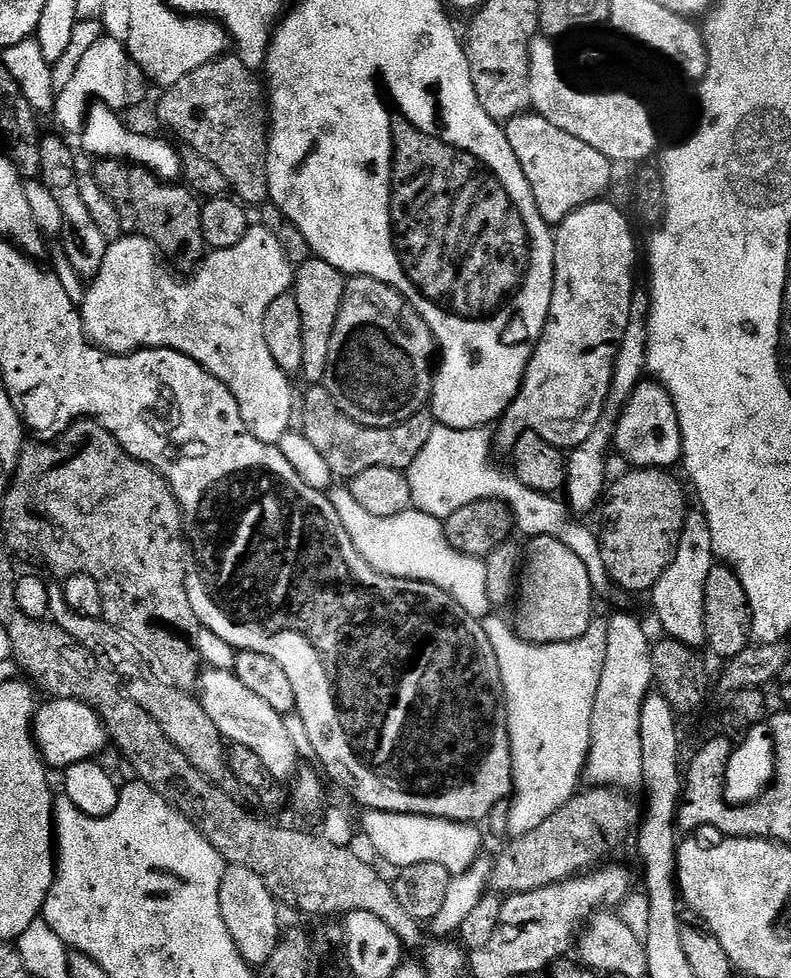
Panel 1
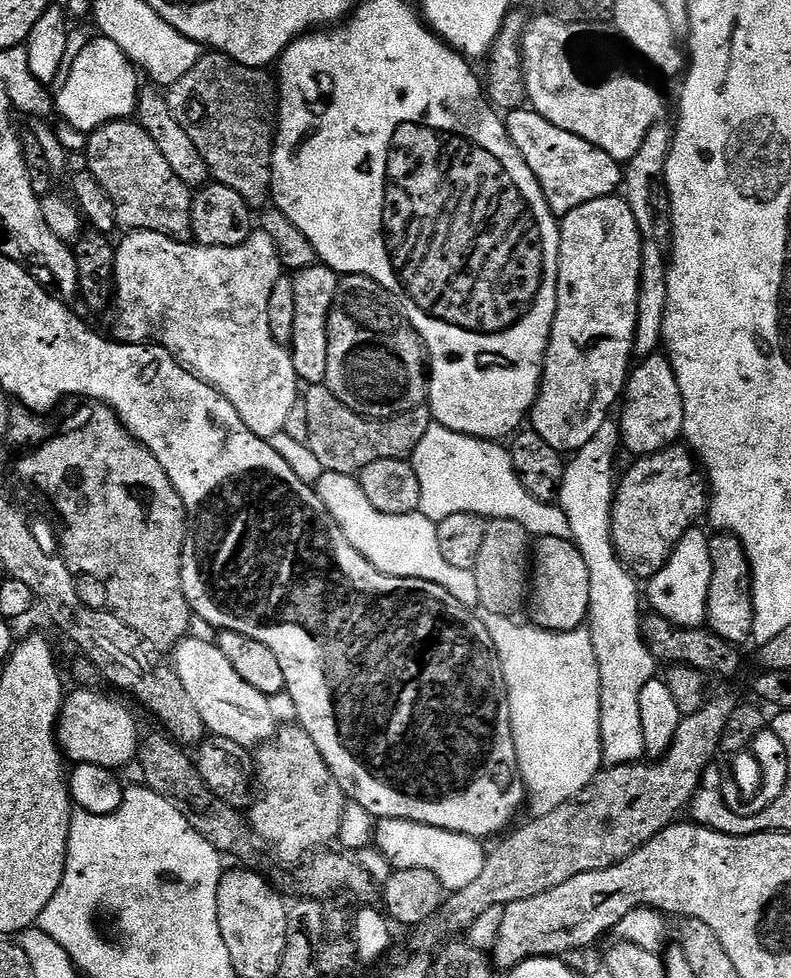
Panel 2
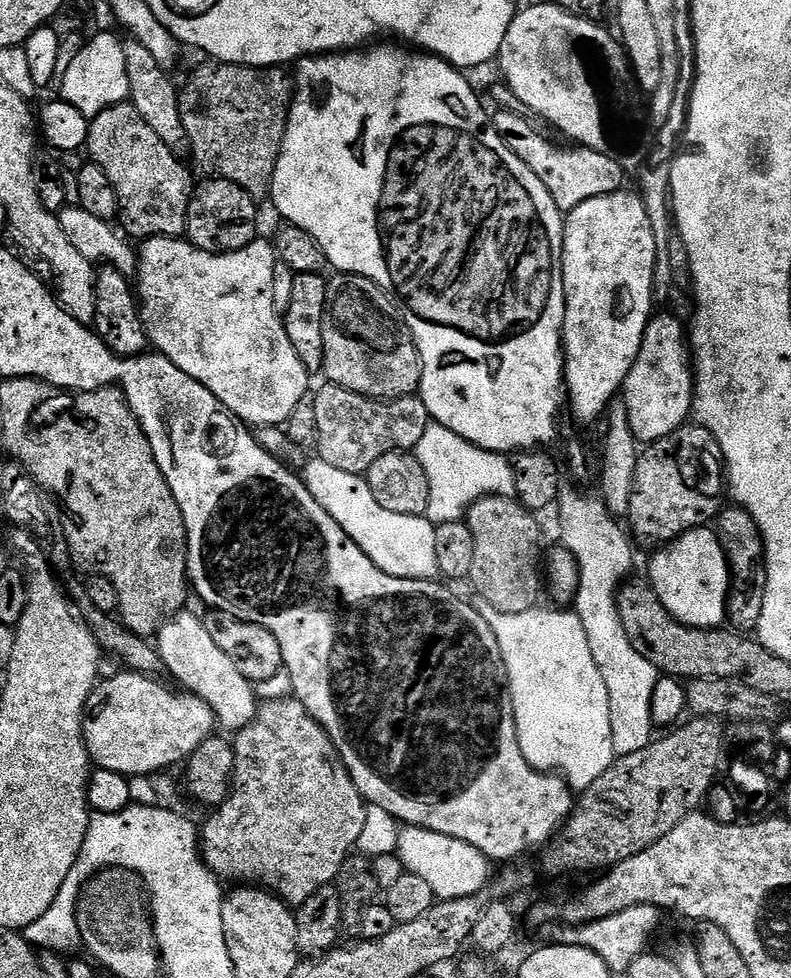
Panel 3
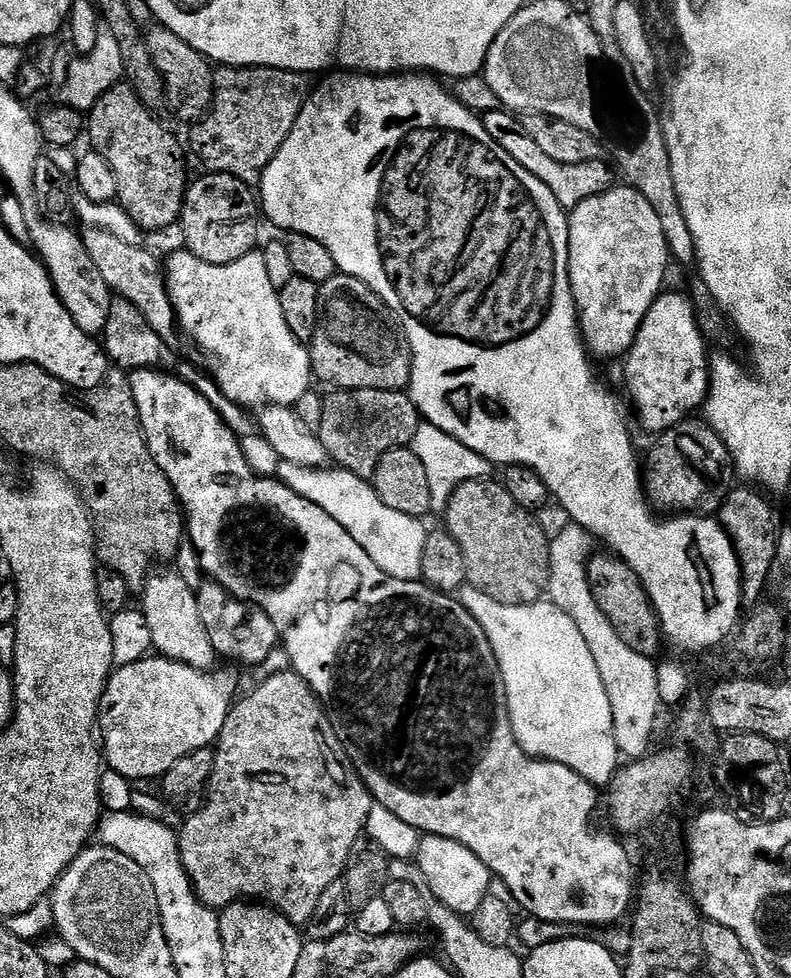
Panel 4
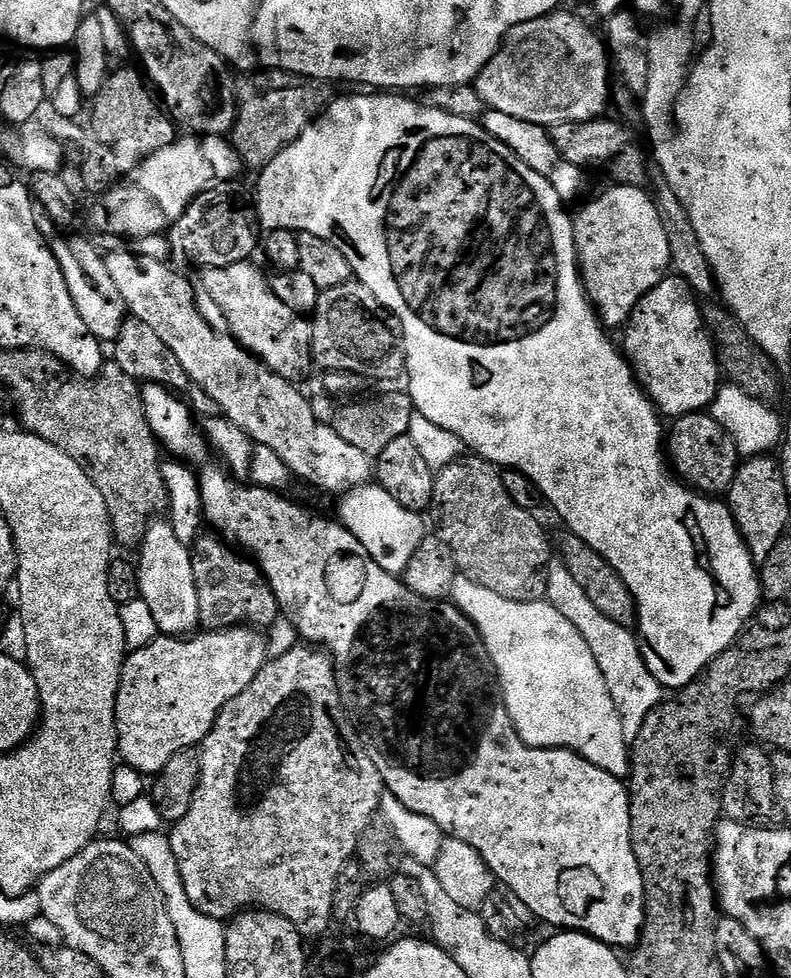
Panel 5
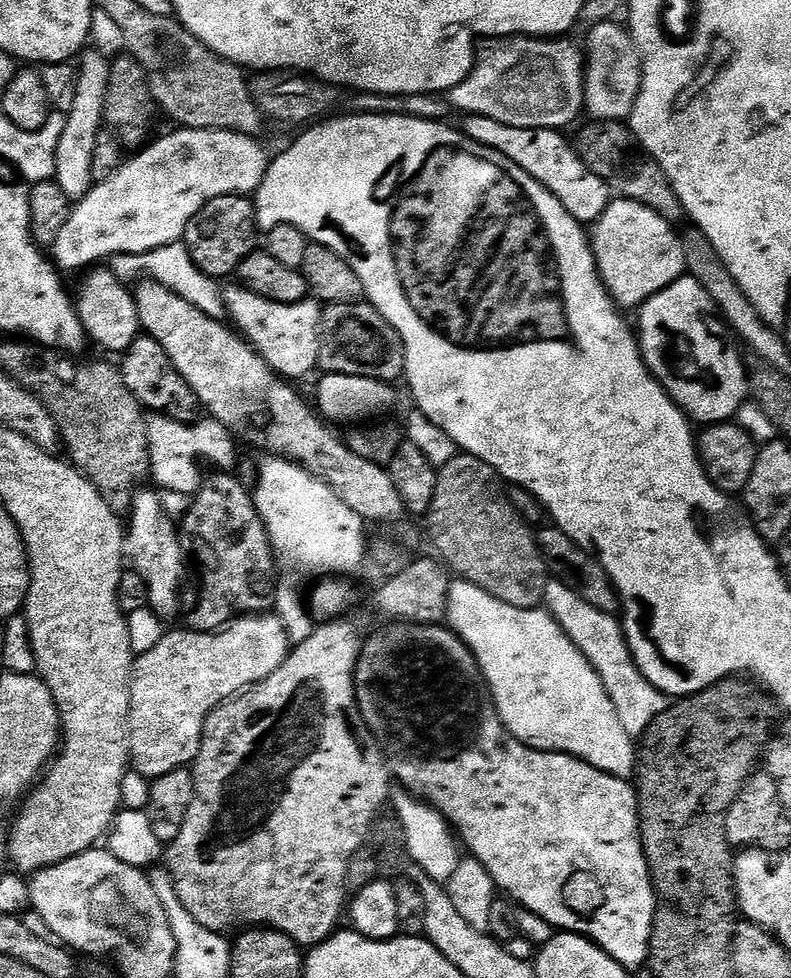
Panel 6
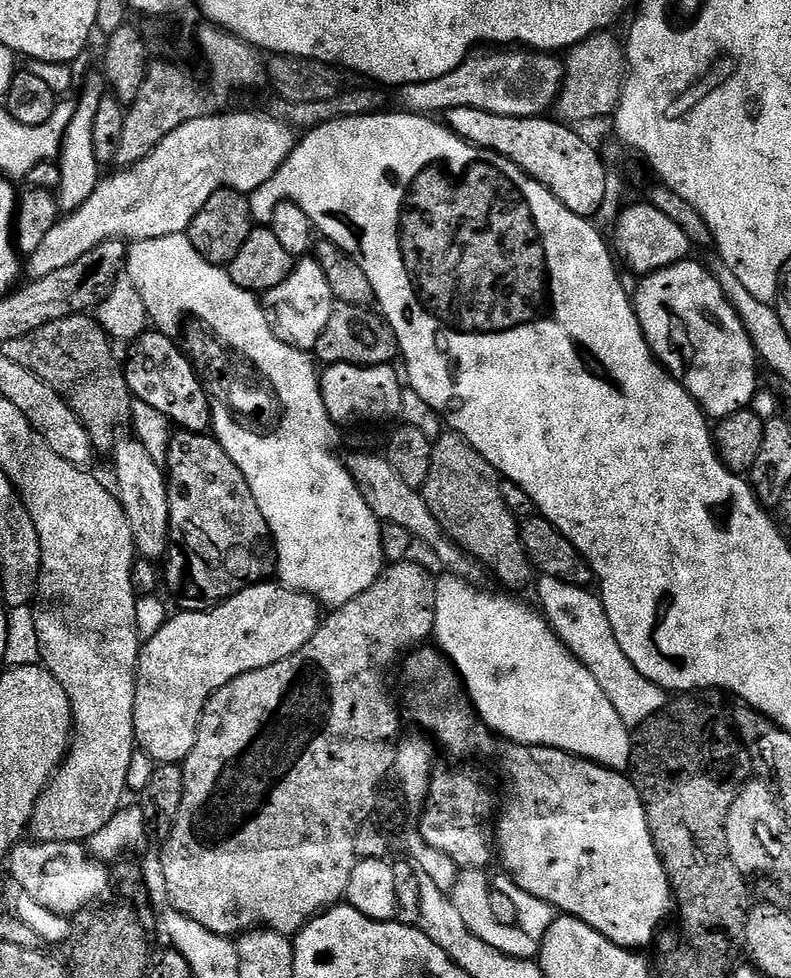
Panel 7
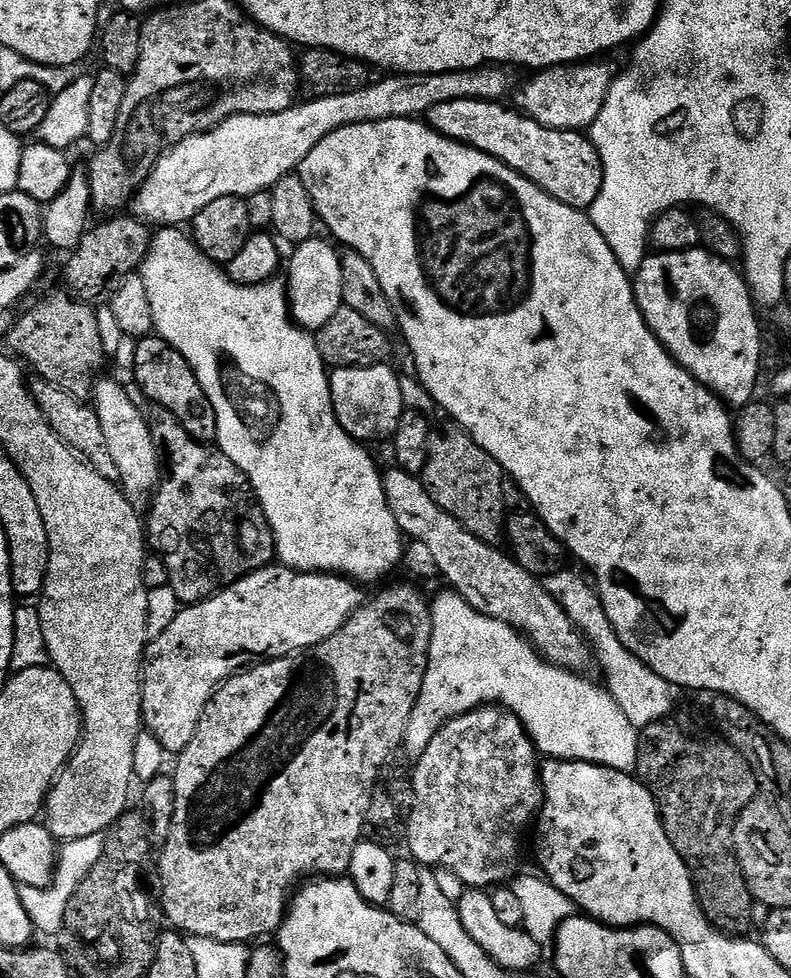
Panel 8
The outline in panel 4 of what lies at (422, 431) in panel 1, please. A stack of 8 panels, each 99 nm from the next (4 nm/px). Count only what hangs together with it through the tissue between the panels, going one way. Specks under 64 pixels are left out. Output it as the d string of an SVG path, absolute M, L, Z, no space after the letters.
M346 388L343 390L332 390L324 400L324 409L320 412L320 428L318 424L318 435L320 441L328 447L329 453L338 459L339 467L346 472L353 472L363 480L371 481L372 475L378 470L378 462L390 450L395 448L407 448L418 434L418 426L422 423L420 411L416 408L411 395L401 390L366 390L365 388Z

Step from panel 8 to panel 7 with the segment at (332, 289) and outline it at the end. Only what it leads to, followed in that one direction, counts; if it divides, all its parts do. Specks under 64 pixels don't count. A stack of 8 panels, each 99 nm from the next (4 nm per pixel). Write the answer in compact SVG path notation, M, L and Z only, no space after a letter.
M315 258L296 260L296 269L274 290L263 293L262 303L274 321L276 335L295 348L315 349L318 338L322 338L322 330L326 330L326 322L330 322L330 314L334 307L334 297L330 282L326 282L326 274Z

